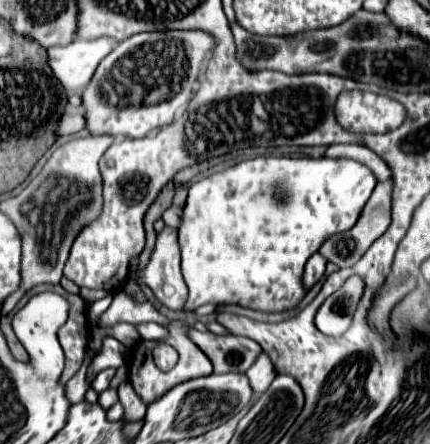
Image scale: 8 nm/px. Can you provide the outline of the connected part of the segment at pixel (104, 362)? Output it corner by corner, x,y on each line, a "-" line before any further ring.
106,336
102,340
102,350
98,352
98,356
94,356
94,360
87,370
86,378
91,383
100,370
118,368
122,364
124,364
124,346
116,338

